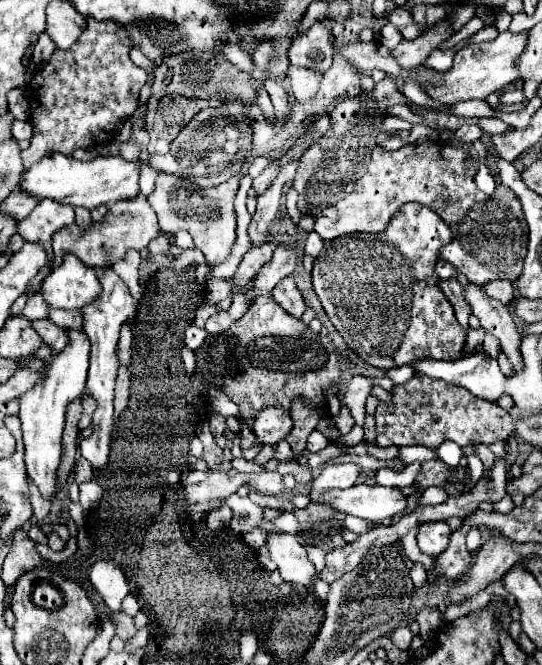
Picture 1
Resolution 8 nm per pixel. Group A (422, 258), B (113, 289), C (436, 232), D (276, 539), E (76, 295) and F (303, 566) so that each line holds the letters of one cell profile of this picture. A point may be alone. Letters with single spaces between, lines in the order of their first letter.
A C
B
D F
E

